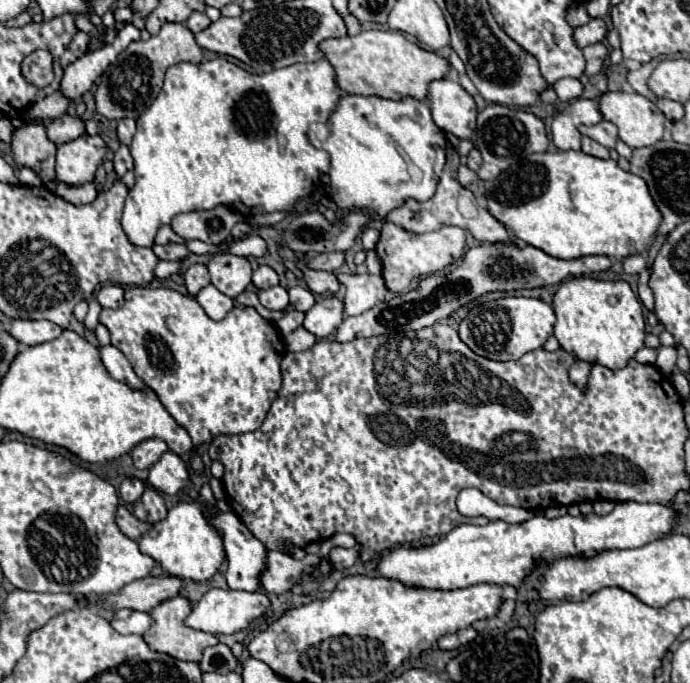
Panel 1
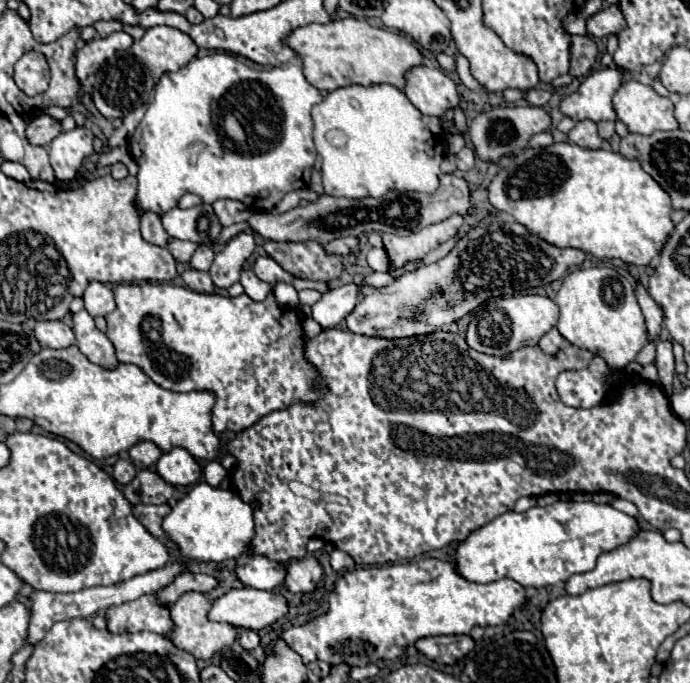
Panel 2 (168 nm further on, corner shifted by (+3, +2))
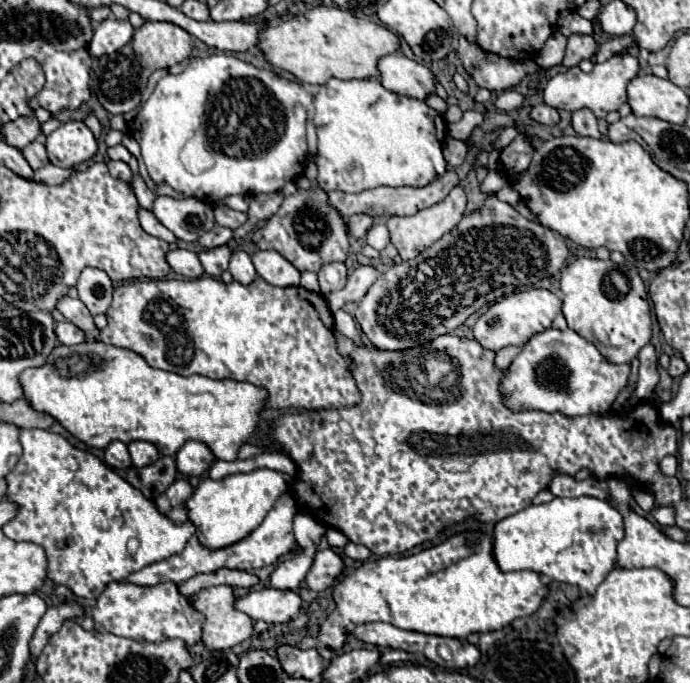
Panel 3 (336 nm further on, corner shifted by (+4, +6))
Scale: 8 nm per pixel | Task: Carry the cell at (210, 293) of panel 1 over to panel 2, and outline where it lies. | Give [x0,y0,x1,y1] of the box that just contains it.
[182,269,214,295]

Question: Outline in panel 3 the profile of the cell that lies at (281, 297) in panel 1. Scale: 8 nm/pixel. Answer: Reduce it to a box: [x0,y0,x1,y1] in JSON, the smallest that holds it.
[229,249,257,285]

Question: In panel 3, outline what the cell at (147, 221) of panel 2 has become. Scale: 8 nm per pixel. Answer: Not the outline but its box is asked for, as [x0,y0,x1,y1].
[131,175,155,209]

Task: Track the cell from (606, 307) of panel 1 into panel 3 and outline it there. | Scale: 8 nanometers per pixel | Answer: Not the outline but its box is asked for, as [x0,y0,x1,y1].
[561,257,651,363]

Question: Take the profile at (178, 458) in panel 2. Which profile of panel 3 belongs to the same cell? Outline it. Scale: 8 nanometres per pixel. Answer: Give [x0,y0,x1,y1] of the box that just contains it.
[175,441,215,477]

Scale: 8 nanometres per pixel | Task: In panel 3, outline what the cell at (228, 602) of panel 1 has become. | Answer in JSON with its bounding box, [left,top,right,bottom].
[235,589,303,623]

